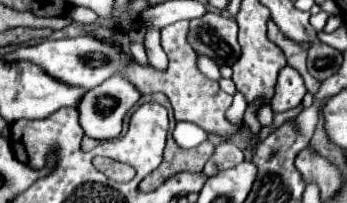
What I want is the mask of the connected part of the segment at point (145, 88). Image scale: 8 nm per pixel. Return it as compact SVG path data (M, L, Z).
M188 21L172 23L172 25L164 27L160 33L162 33L162 47L168 55L168 69L160 71L152 65L140 65L140 63L136 63L136 59L132 59L132 67L128 67L128 71L120 71L120 75L124 79L128 79L132 85L136 85L136 89L142 95L164 93L172 103L176 121L196 123L208 135L216 135L222 139L234 137L244 125L242 123L230 123L226 119L226 111L232 105L232 95L224 93L216 81L206 79L196 69L196 51L192 51L192 45L188 43Z

